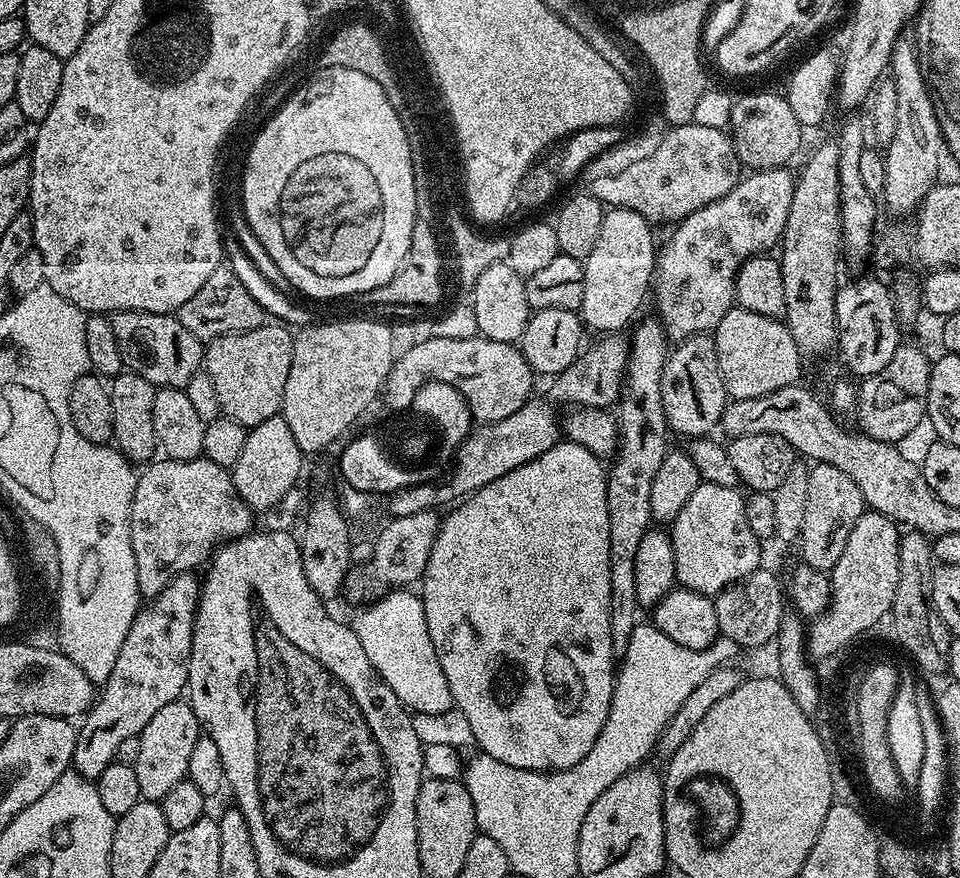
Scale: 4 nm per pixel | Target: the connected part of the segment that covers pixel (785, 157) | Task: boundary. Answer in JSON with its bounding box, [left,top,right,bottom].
[728,92,804,171]

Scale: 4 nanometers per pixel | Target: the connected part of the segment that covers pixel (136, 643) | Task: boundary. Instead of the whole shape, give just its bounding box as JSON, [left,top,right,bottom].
[72,572,202,781]

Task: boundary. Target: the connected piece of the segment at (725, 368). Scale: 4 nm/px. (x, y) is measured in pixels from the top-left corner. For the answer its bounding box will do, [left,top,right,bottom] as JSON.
[714,306,802,400]

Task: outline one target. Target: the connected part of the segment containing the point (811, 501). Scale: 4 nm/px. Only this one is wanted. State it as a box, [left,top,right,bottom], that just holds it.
[798,463,866,572]

